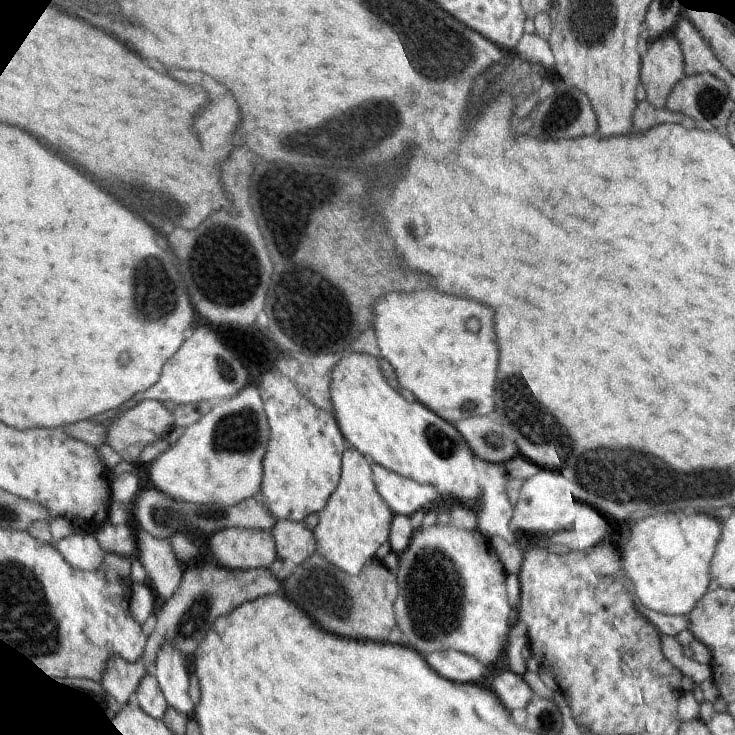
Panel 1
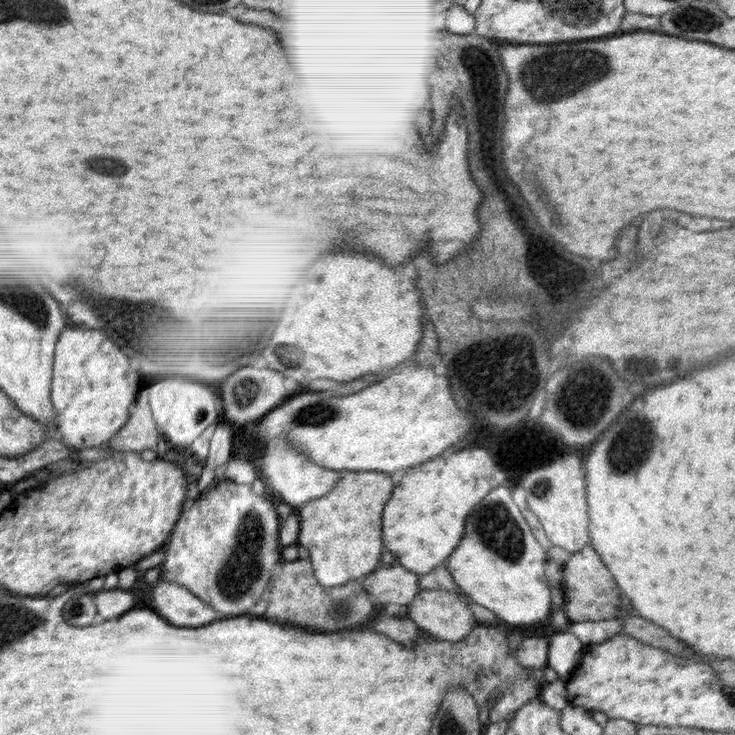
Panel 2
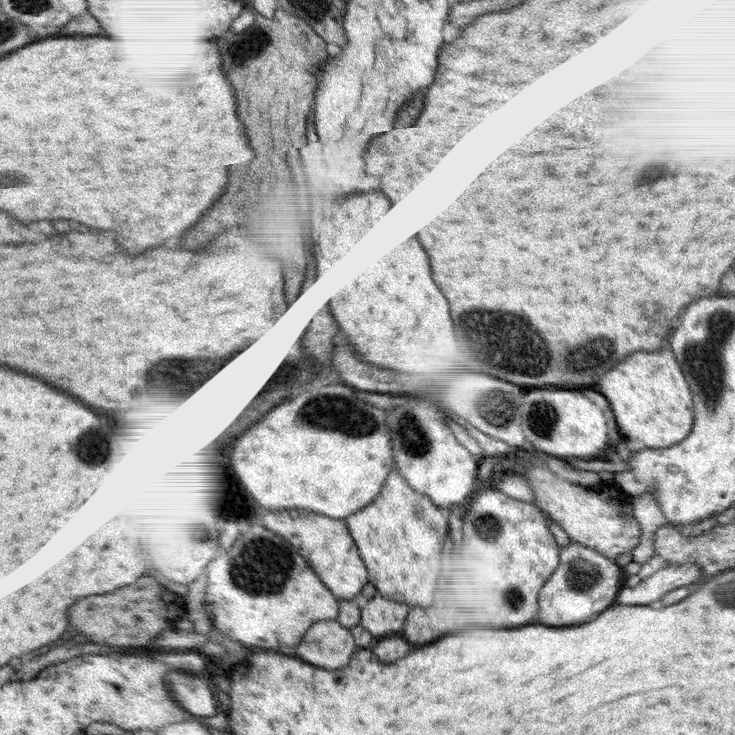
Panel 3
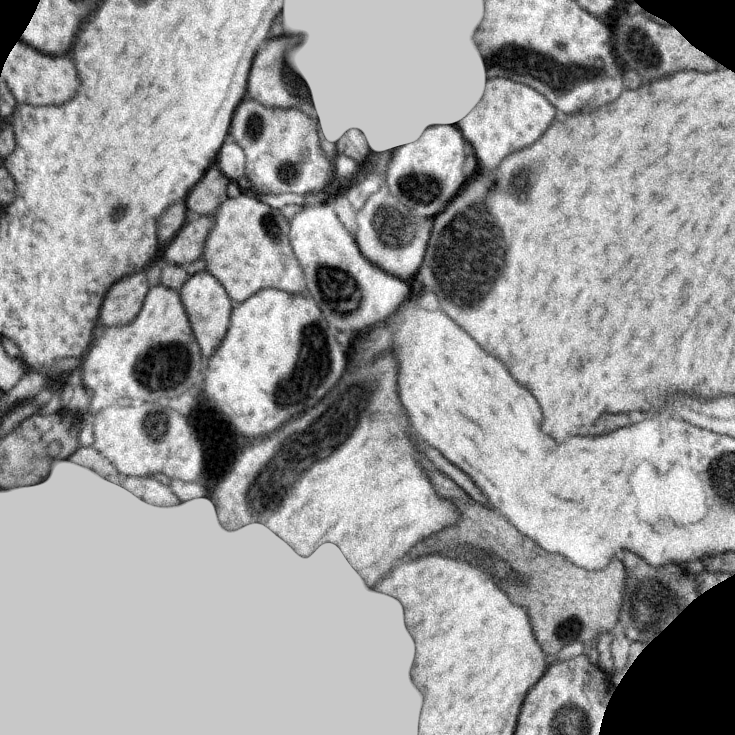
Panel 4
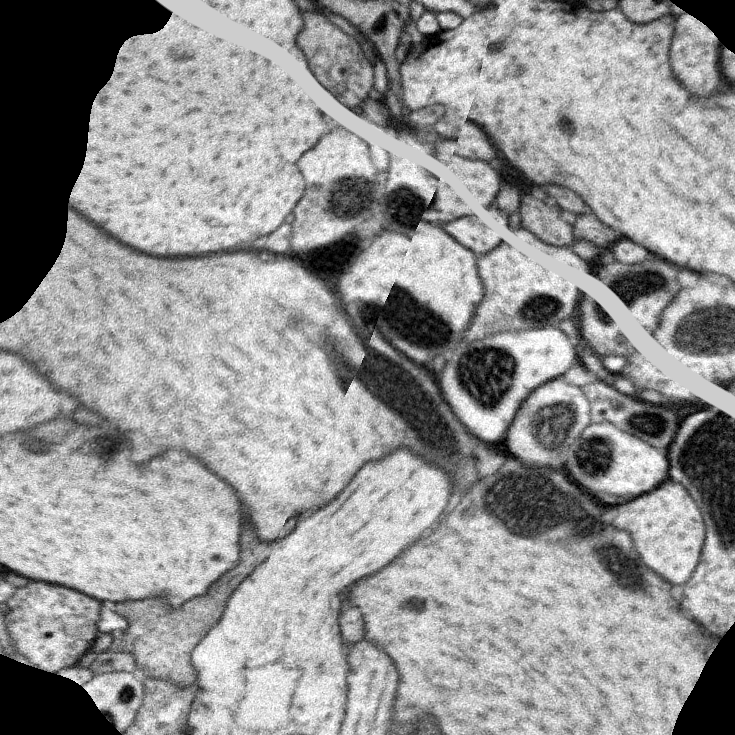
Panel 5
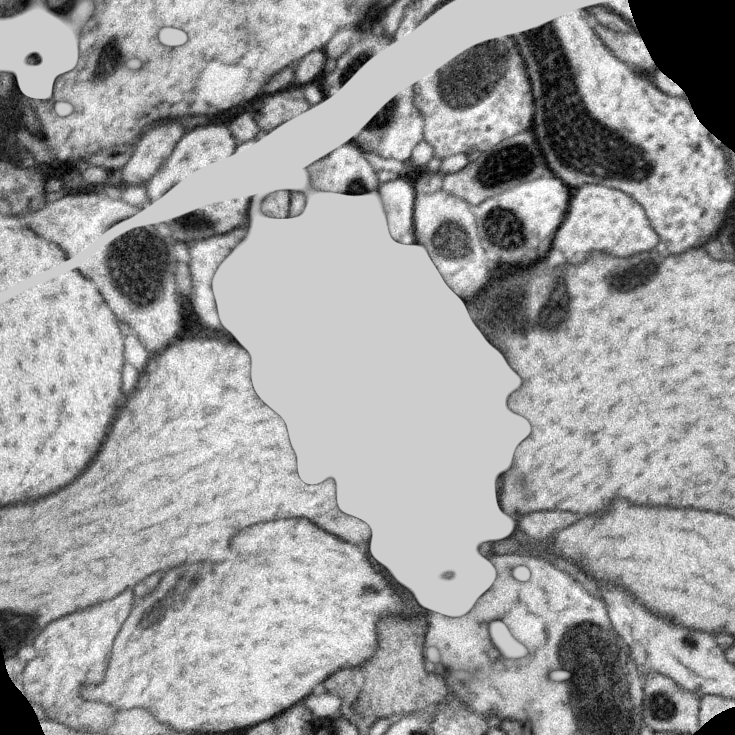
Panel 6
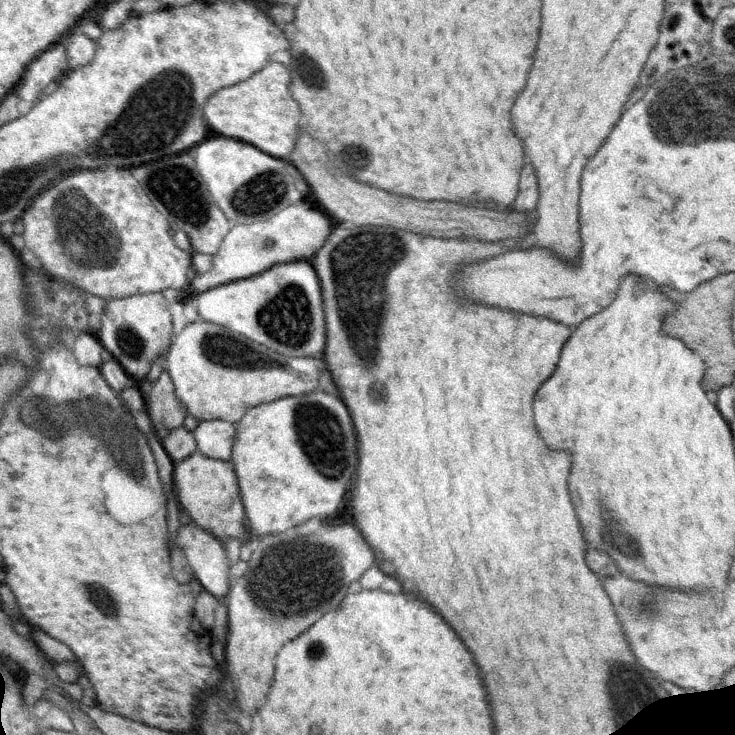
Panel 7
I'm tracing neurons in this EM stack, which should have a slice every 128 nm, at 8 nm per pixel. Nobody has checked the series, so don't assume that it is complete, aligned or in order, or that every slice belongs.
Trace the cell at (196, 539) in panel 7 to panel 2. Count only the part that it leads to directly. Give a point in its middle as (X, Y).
(444, 615)

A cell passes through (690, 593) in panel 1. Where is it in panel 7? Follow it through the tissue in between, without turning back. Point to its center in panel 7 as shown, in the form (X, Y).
(257, 111)

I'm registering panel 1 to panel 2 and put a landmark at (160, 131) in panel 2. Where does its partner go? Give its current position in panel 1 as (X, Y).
(727, 288)

